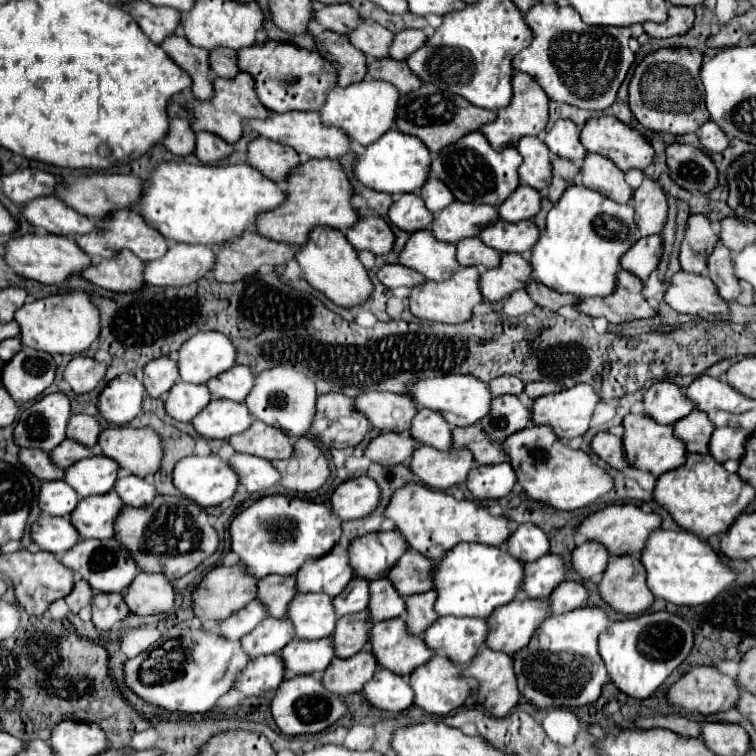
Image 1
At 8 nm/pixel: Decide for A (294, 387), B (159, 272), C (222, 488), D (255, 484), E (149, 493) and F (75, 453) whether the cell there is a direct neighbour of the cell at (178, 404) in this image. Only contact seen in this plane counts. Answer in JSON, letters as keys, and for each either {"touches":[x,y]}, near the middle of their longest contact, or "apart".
{"A":"apart","B":"apart","C":"apart","D":"apart","E":"apart","F":"apart"}

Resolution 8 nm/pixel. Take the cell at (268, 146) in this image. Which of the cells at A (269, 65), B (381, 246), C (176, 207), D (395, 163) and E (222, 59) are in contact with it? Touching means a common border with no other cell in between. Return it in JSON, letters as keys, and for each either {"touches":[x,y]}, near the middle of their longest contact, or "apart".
{"A":"apart","B":"apart","C":{"touches":[264,174]},"D":"apart","E":"apart"}

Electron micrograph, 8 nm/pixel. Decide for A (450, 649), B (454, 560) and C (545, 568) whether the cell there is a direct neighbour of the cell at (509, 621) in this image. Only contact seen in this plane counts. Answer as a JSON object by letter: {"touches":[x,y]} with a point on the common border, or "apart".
{"A":{"touches":[486,631]},"B":{"touches":[501,605]},"C":{"touches":[531,597]}}

